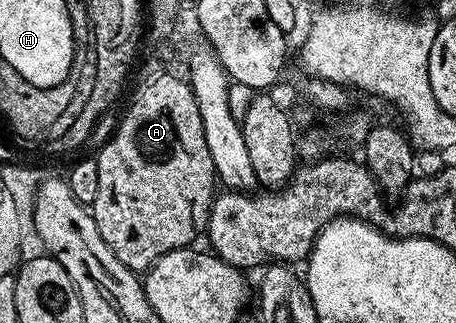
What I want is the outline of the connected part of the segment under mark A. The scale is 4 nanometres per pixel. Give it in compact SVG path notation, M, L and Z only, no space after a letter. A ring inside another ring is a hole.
M162 72L148 79L149 83L138 92L133 98L133 103L129 106L129 111L121 118L121 123L117 126L117 131L113 134L113 139L95 154L97 167L99 168L99 192L95 192L95 200L91 207L91 213L95 224L99 228L99 236L107 240L107 248L119 256L119 260L128 270L134 272L148 271L167 252L180 250L188 247L189 242L196 236L197 230L204 231L209 225L209 208L213 205L215 189L215 175L213 173L213 161L211 152L207 152L207 140L203 136L203 120L199 116L199 104L195 100L193 90L189 87L188 81L184 77L176 78L173 74Z

